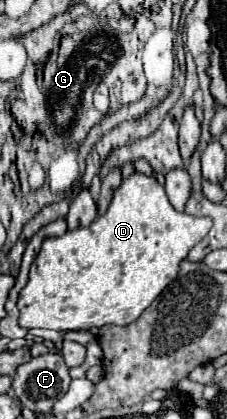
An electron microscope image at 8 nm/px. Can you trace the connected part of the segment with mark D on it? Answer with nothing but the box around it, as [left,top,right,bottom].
[17,173,211,331]

